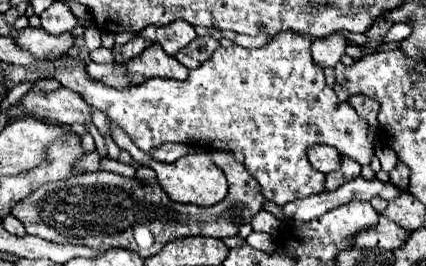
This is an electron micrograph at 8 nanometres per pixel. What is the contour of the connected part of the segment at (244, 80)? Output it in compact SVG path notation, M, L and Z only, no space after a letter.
M290 31L276 35L268 45L264 45L264 47L260 47L260 49L244 49L244 47L238 47L238 45L234 45L234 47L218 47L218 49L214 51L214 55L212 55L208 61L204 61L200 67L196 67L196 69L190 71L190 75L188 75L186 81L176 81L176 79L148 79L148 81L144 81L142 85L132 85L132 87L122 89L122 91L112 89L112 87L106 87L106 85L100 85L98 81L92 81L92 79L88 77L84 65L64 67L64 61L54 61L54 63L60 63L60 67L62 67L62 69L56 71L56 79L58 79L64 87L68 87L68 89L72 89L72 91L76 91L76 93L80 93L80 95L88 101L88 105L100 109L112 123L116 123L118 127L122 127L122 129L130 135L130 139L134 141L134 145L136 145L138 149L142 149L144 153L148 153L150 149L160 147L160 145L164 145L164 143L200 143L200 141L202 141L202 145L196 145L196 147L202 147L202 149L208 149L208 151L242 151L244 157L246 157L246 163L244 163L246 169L248 169L250 175L260 183L264 197L266 197L268 201L276 203L276 205L286 205L286 203L290 203L290 201L296 201L296 199L302 199L302 197L316 195L316 193L322 193L324 191L326 175L315 170L312 165L310 165L308 157L306 157L306 151L308 151L310 145L314 145L314 143L332 145L332 147L336 147L342 155L348 155L350 159L358 161L360 165L368 165L370 159L372 159L372 155L374 155L372 143L370 143L370 139L368 139L368 125L366 125L366 121L364 121L364 119L358 119L356 111L354 111L346 101L338 101L338 97L334 95L334 91L324 83L324 73L320 71L320 67L314 65L312 55L310 55L310 39L308 39L308 37L302 37L302 35L296 35L296 33L290 33Z

